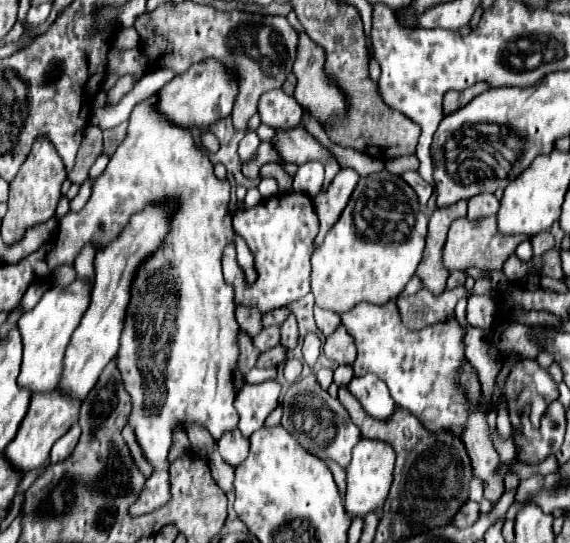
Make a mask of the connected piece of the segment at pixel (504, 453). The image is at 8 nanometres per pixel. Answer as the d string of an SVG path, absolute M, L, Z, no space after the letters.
M493 433L493 443L495 443L495 449L497 449L497 453L499 453L499 457L501 457L503 463L513 463L513 461L517 461L517 457L515 457L515 447L517 447L517 445L515 445L511 439L499 441L497 433Z

